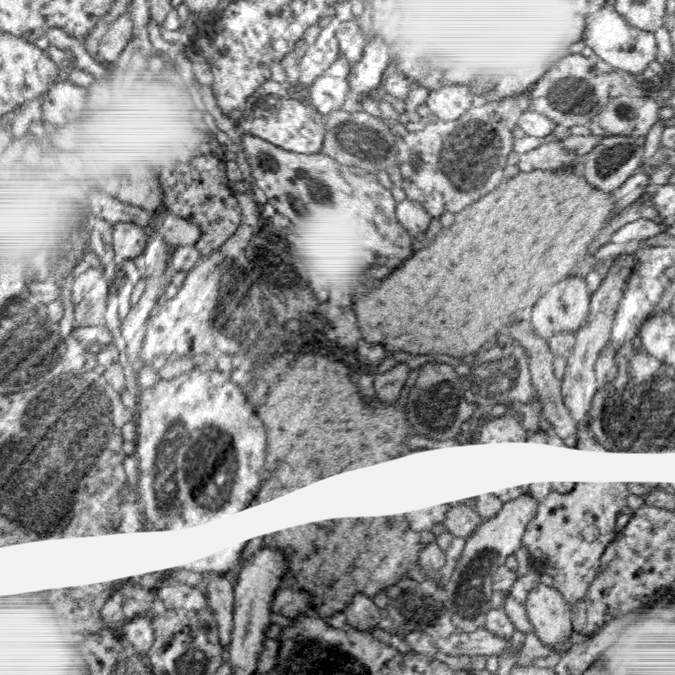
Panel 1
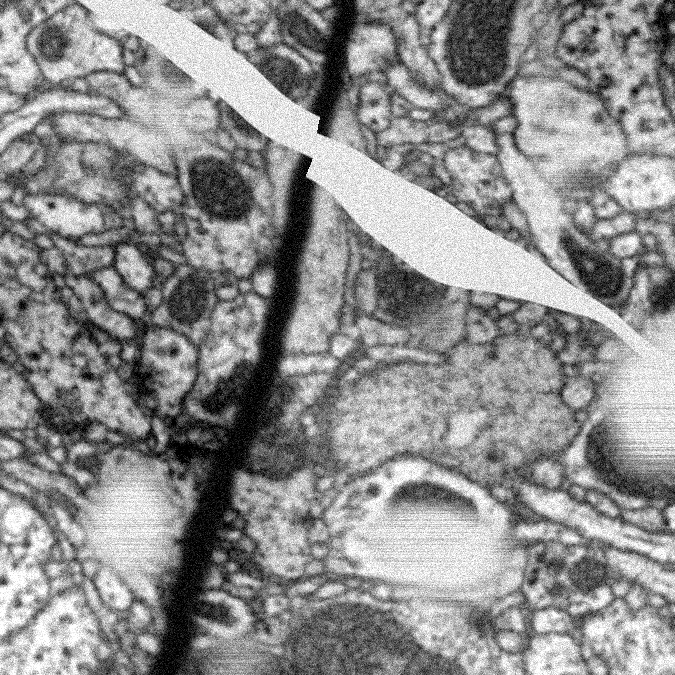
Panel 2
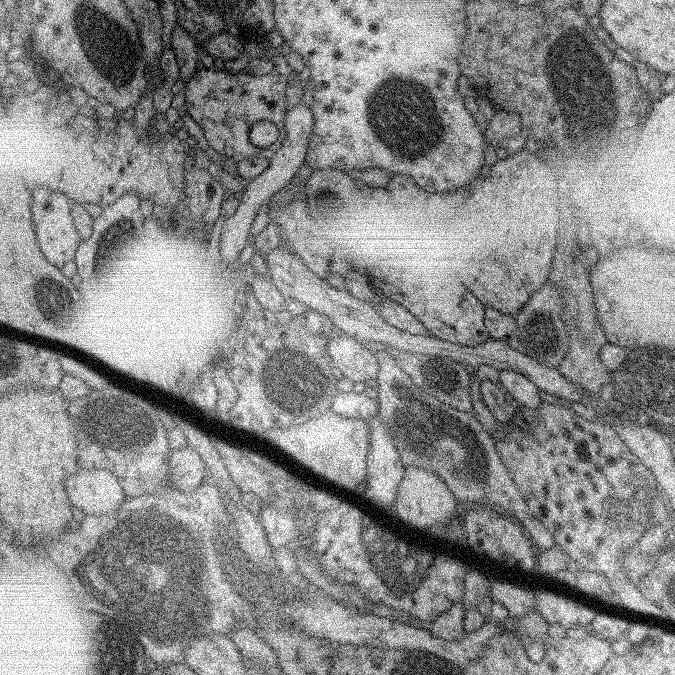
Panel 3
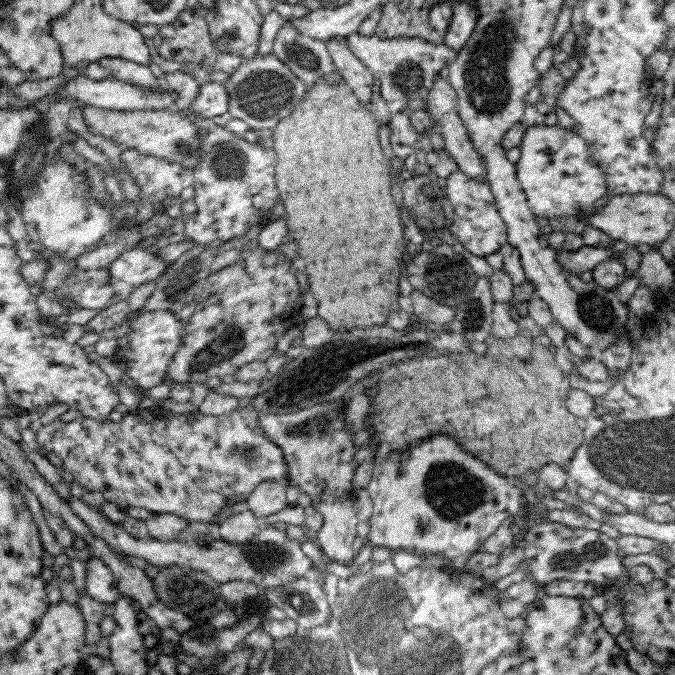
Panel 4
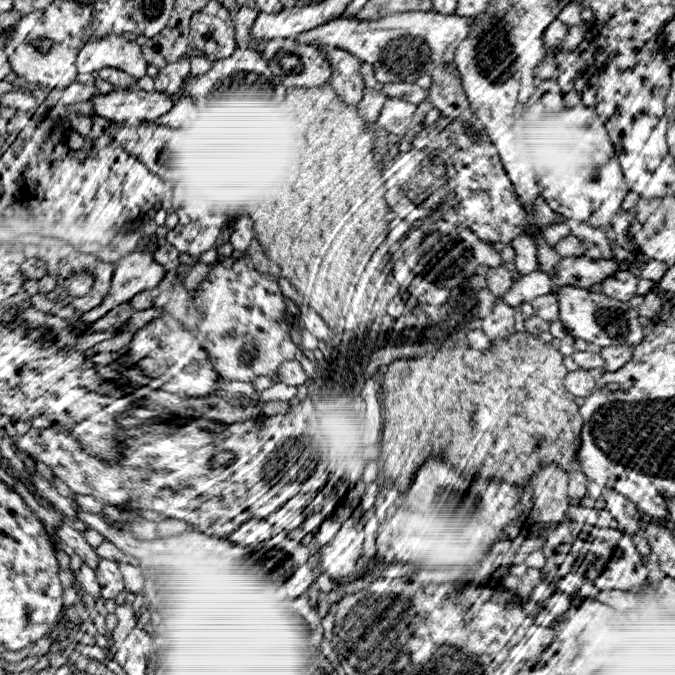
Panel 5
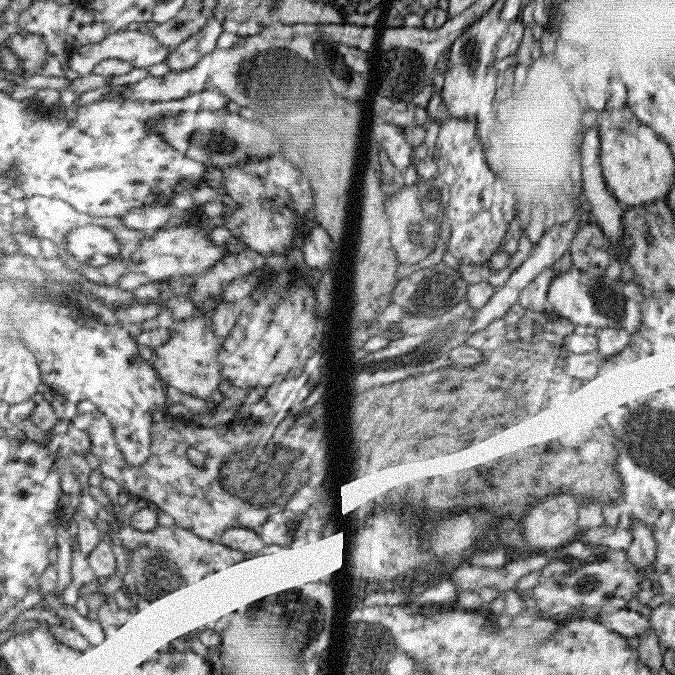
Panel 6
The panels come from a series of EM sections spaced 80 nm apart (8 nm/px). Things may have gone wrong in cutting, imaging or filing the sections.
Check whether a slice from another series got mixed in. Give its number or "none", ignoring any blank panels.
3

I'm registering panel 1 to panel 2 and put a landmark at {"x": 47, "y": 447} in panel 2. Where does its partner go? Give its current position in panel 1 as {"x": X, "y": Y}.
{"x": 168, "y": 25}

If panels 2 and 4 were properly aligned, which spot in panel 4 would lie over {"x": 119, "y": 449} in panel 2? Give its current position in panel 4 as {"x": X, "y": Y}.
{"x": 83, "y": 421}

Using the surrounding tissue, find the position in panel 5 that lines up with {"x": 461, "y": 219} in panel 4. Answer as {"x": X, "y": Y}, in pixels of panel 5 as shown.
{"x": 464, "y": 193}

